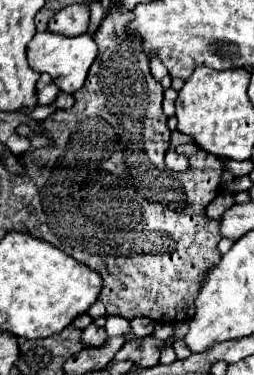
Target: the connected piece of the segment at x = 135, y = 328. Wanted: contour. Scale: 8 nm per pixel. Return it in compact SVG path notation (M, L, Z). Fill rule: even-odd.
M134 318L130 321L130 327L136 336L143 338L145 336L151 335L155 328L155 322L148 318Z

